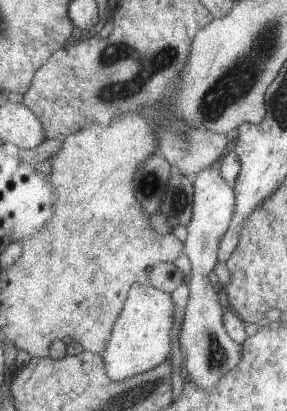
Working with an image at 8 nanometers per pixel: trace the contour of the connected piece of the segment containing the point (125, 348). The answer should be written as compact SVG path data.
M135 284L131 288L130 295L123 306L122 315L115 322L114 331L111 332L111 342L107 343L107 348L102 354L106 361L107 374L114 381L145 374L169 358L173 347L171 330L175 323L175 308L177 307L171 293L159 290L152 285Z

